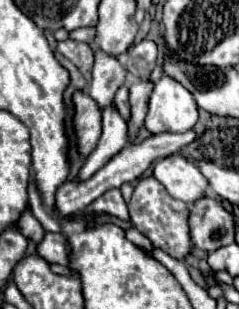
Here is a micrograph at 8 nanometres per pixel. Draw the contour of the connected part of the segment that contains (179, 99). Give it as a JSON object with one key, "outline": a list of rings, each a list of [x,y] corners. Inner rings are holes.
{"outline":[[[161,76],[151,92],[145,128],[151,134],[187,132],[197,122],[193,94],[169,76]]]}

